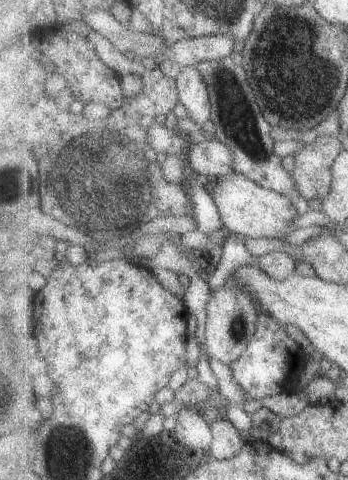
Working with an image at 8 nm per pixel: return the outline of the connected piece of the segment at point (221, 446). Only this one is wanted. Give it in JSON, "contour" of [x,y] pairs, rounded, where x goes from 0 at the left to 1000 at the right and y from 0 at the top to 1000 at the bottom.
{"contour":[[[664,875],[603,879],[615,900],[615,919],[601,938],[603,952],[626,956],[675,954],[704,933],[704,906]]]}

